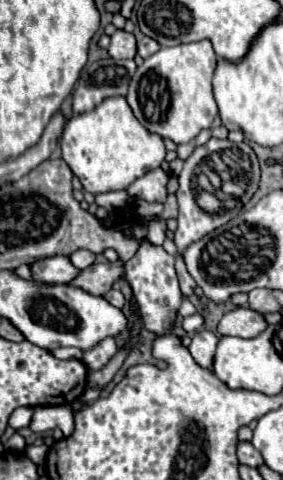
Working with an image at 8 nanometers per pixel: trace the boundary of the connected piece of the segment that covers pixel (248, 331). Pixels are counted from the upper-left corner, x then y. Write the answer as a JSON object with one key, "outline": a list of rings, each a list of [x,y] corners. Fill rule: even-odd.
{"outline":[[[237,307],[223,315],[223,319],[217,325],[219,335],[233,335],[233,337],[257,337],[261,331],[265,331],[267,323],[261,313],[245,307]]]}

